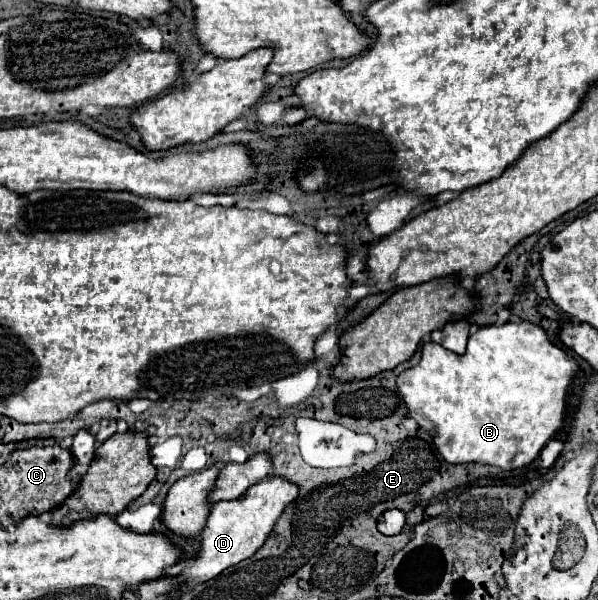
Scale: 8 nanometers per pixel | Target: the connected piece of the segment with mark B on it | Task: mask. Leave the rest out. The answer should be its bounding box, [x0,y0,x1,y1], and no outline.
[398,323,578,469]

